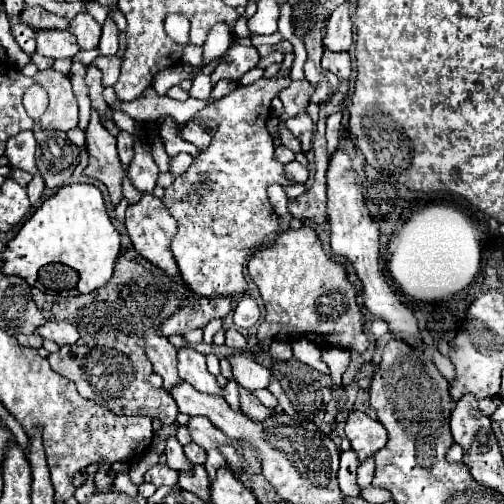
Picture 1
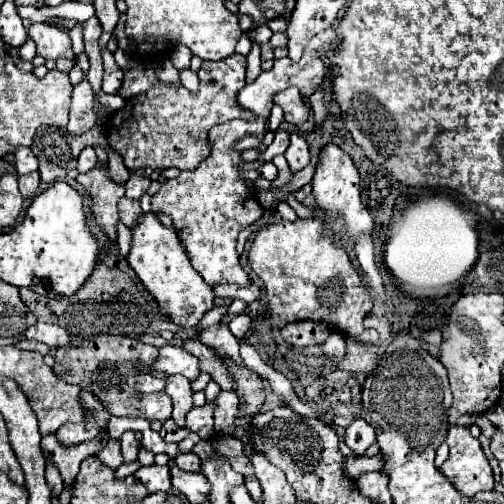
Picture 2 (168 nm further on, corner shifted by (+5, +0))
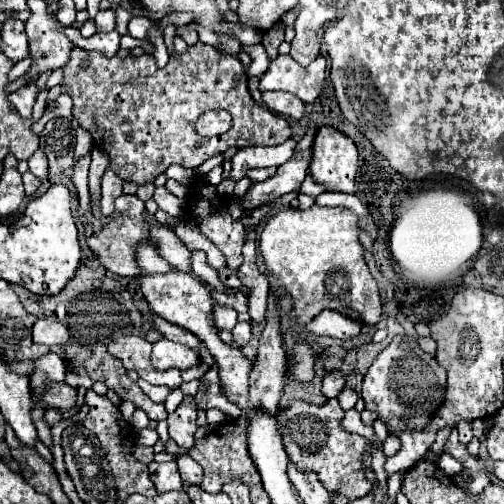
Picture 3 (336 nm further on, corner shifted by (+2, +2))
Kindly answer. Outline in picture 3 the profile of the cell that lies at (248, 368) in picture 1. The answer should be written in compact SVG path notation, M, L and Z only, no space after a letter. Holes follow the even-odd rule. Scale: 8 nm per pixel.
M216 303L212 317L218 329L232 329L236 325L236 311L232 307L222 307Z

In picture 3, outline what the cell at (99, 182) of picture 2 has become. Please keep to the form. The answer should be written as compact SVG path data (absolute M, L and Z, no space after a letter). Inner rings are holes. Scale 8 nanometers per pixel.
M120 195L116 199L116 211L112 215L112 221L98 235L92 235L88 239L88 247L108 271L136 279L144 273L136 263L136 251L140 243L146 243L150 239L150 227L146 225L142 213L144 213L144 203L138 201L136 195Z

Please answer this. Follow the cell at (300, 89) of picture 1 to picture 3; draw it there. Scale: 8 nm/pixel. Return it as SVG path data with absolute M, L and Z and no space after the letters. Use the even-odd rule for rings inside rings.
M286 91L262 93L262 101L264 101L264 105L268 105L270 111L280 113L280 115L294 119L294 121L300 121L304 115L304 103L292 93L286 93Z

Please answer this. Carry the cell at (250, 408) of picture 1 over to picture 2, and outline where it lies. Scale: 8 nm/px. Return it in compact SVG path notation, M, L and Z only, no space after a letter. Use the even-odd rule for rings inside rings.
M189 339L189 341L183 343L183 347L185 347L191 355L195 355L195 357L199 359L201 371L207 371L207 373L213 377L213 381L217 381L217 383L221 385L221 389L225 389L225 391L235 391L235 385L237 385L237 383L235 383L233 377L227 373L225 361L223 361L221 357L217 357L217 355L213 353L213 349L209 349L207 345L203 345L199 339Z

